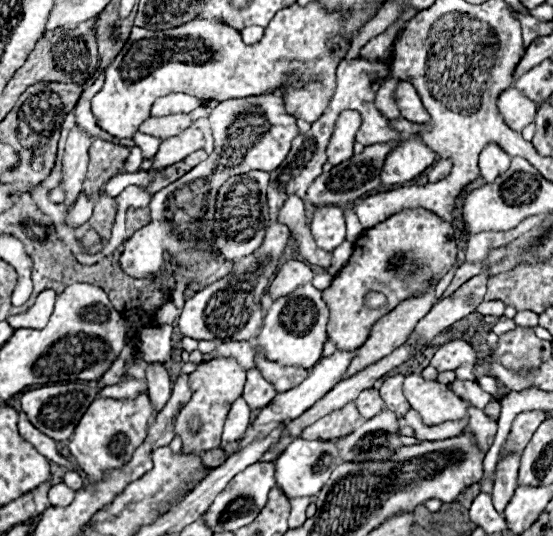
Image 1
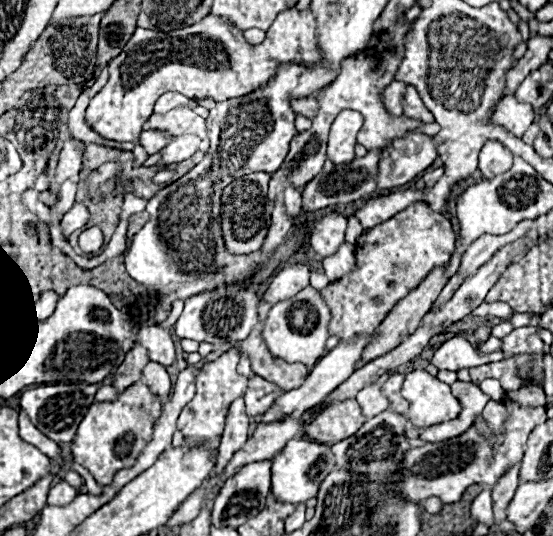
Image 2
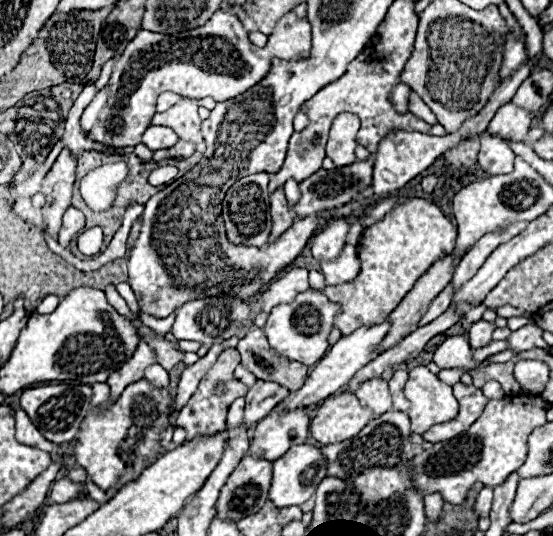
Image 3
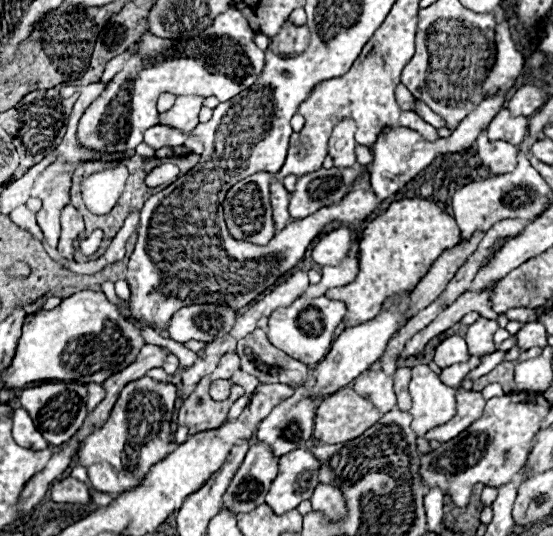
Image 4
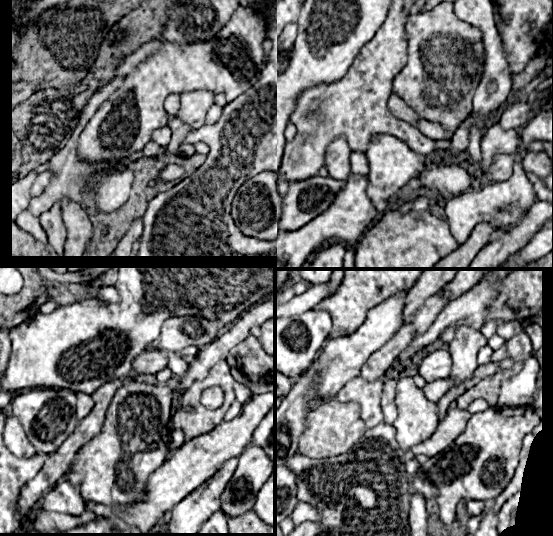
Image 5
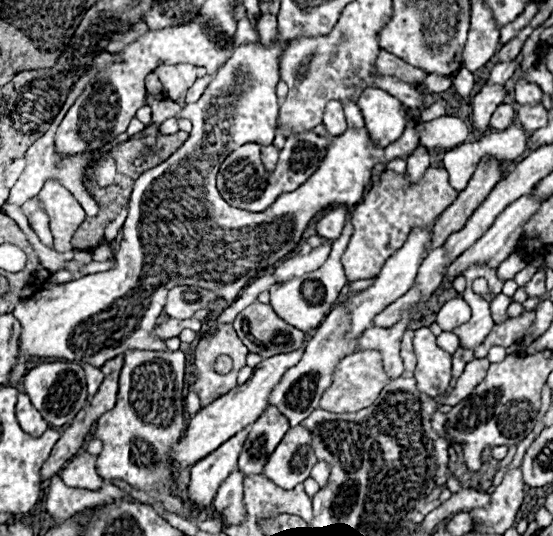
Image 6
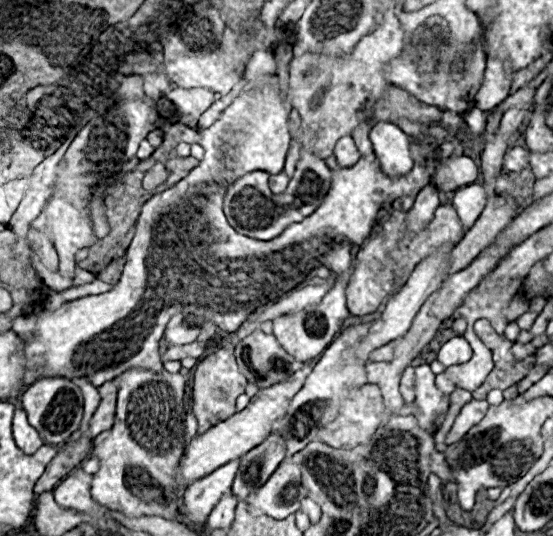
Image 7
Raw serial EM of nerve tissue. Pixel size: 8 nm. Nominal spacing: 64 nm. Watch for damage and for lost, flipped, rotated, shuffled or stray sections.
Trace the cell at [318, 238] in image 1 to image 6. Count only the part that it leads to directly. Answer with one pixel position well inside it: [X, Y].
[331, 227]

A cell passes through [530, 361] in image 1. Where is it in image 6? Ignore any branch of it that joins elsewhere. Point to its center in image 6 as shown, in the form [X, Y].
[536, 287]

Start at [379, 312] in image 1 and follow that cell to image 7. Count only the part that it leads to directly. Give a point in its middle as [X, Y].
[376, 269]

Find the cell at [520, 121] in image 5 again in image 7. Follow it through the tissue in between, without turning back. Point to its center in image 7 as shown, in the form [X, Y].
[512, 121]

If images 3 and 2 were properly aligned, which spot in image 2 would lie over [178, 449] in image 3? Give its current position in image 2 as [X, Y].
[178, 449]

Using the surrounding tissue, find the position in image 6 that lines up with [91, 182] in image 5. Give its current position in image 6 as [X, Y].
[75, 164]

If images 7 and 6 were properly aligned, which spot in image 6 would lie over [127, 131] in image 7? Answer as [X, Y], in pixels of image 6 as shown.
[115, 110]

